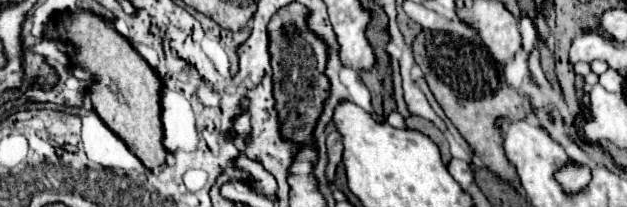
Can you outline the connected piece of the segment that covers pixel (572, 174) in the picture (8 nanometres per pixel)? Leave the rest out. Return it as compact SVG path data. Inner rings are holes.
M568 165L568 167L562 167L562 169L556 173L556 179L560 181L560 185L562 185L566 191L578 191L580 187L584 187L584 183L588 183L590 171L588 171L588 167Z

